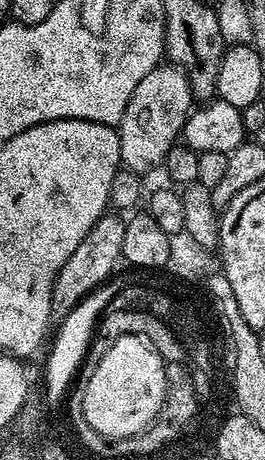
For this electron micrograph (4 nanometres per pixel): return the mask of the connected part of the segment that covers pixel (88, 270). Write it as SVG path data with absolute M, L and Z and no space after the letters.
M108 212L95 222L94 228L83 238L82 244L74 250L70 260L56 274L51 292L49 323L57 326L83 298L104 284L111 274L116 262L119 263L122 252L122 239L125 235L125 221L115 213Z

